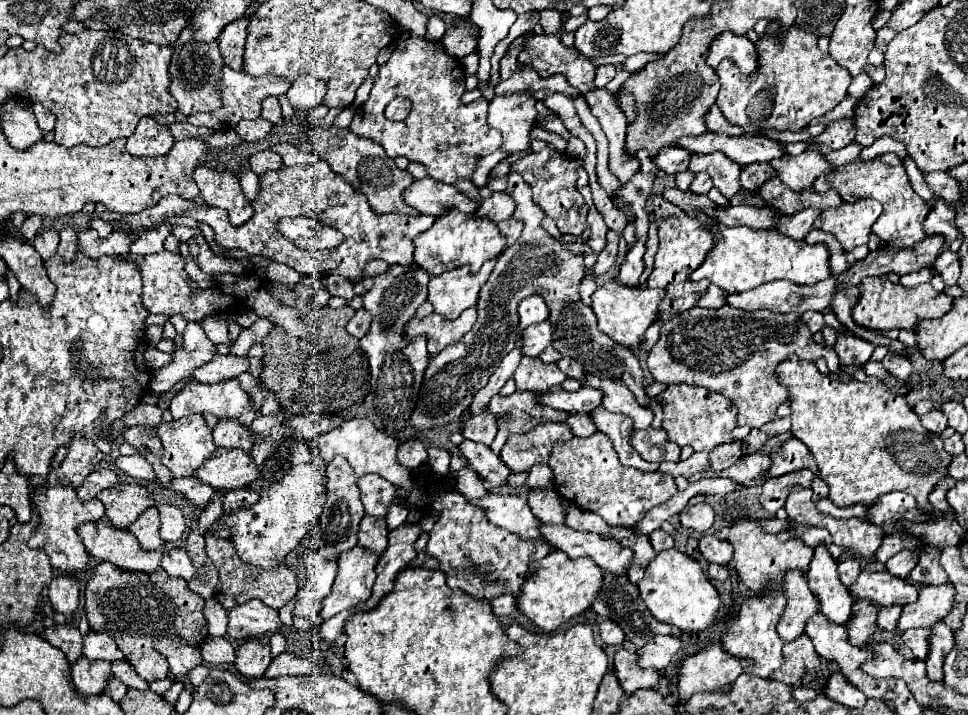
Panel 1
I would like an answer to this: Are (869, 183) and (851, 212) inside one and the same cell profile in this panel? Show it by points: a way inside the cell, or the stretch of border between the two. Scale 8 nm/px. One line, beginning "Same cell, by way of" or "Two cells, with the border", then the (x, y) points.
Two cells, with the border (844, 202), (853, 203), (870, 198), (879, 201), (883, 205), (882, 214), (872, 225), (873, 233)

